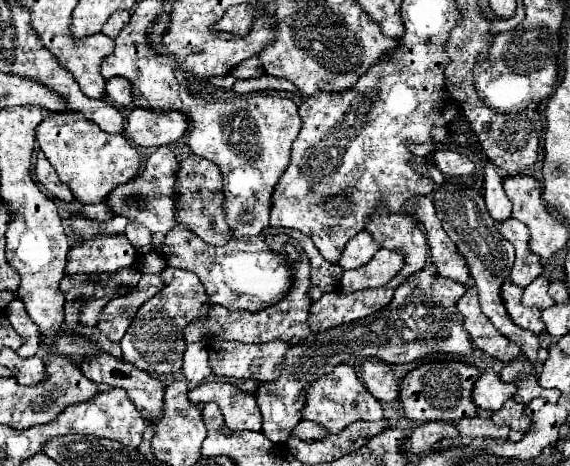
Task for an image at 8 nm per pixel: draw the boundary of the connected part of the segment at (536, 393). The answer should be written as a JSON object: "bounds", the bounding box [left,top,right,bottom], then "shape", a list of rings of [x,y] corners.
{"bounds":[499,360,543,404],"shape":[[[513,360],[509,362],[499,378],[503,382],[513,382],[517,386],[517,394],[513,396],[521,404],[529,404],[533,398],[543,398],[543,388],[537,384],[537,370],[529,360]]]}

